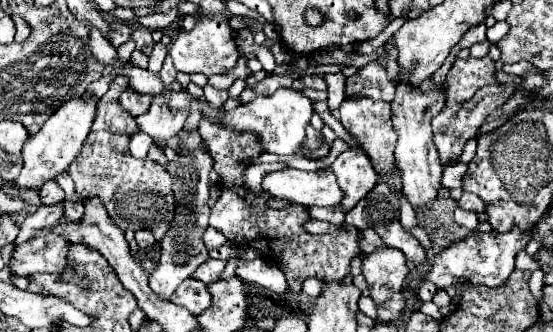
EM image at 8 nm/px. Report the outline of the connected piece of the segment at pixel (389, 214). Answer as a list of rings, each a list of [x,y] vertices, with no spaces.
[[[379,182],[363,200],[359,200],[359,202],[355,204],[355,208],[353,208],[351,212],[347,212],[345,224],[347,224],[347,226],[355,226],[357,230],[373,228],[373,230],[383,238],[383,242],[385,242],[387,246],[401,250],[401,252],[407,256],[407,260],[411,260],[411,262],[415,262],[415,264],[419,266],[421,262],[425,262],[427,254],[425,254],[425,250],[419,246],[419,242],[417,242],[407,230],[401,228],[401,224],[399,224],[399,200],[401,200],[401,190],[393,190],[389,184]]]

